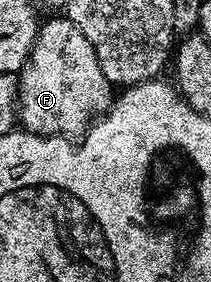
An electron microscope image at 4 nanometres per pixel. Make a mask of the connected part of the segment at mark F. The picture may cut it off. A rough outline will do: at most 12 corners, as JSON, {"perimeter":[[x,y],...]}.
{"perimeter":[[47,18],[18,74],[19,124],[80,135],[114,86],[90,39]]}

